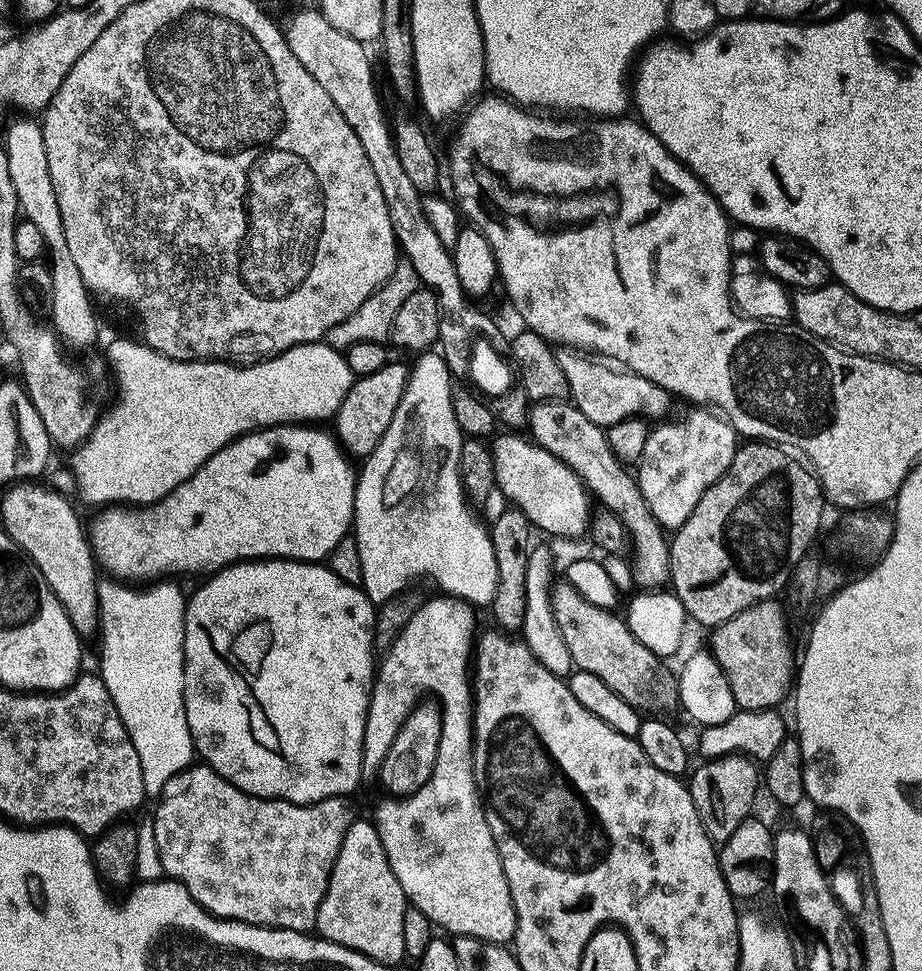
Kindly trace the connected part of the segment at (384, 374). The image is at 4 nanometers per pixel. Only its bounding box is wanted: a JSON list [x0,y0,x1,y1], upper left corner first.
[334,362,409,462]

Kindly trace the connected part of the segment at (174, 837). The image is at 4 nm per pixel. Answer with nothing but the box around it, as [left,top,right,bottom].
[154,766,354,933]

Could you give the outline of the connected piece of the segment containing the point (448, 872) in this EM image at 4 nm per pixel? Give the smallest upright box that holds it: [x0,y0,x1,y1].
[364,598,516,946]

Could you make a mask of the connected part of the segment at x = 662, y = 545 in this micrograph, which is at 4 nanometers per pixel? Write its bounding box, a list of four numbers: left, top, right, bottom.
[527,402,672,590]

